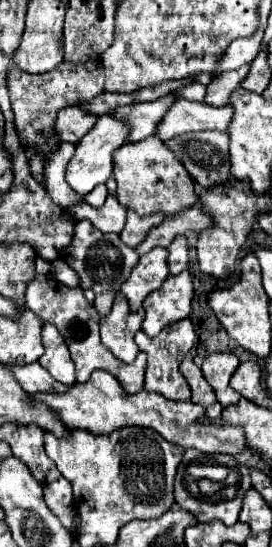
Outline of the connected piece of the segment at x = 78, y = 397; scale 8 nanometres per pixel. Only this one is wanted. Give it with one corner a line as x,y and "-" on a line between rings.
105,371
91,373
89,381
73,383
67,393
47,393
47,395
31,395
33,403
47,405
67,427
73,429
87,429
95,435
107,435
119,427
127,425
141,425
155,429
163,439
183,447
183,449
199,449
203,453
227,453
227,455
241,455
245,447
243,431
239,427
229,425
211,425
199,423
197,419
203,417
203,407
191,401
171,401
159,393
135,393
129,395
123,391
121,383

